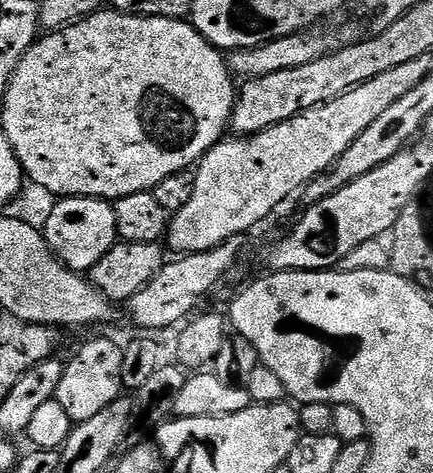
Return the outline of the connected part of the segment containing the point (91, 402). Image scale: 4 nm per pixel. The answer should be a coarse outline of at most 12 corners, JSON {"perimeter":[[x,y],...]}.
{"perimeter":[[94,337],[65,362],[54,400],[74,422],[123,396],[123,346]]}

